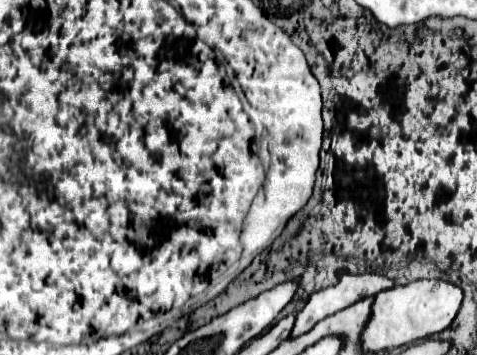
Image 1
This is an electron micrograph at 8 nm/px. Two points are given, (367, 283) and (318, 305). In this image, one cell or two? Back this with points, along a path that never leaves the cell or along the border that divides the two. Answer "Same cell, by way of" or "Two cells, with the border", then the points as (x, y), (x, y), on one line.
Same cell, by way of (342, 287)

